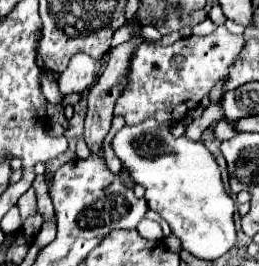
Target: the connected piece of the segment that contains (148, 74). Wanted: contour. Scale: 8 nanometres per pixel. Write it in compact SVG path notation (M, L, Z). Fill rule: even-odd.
M219 25L213 35L191 35L169 47L157 47L143 41L131 57L127 83L121 97L115 101L115 115L125 117L127 125L135 125L145 117L153 117L163 125L177 123L209 95L217 81L225 81L229 65L237 59L237 53L241 53L243 43L243 37L229 33L225 25Z

